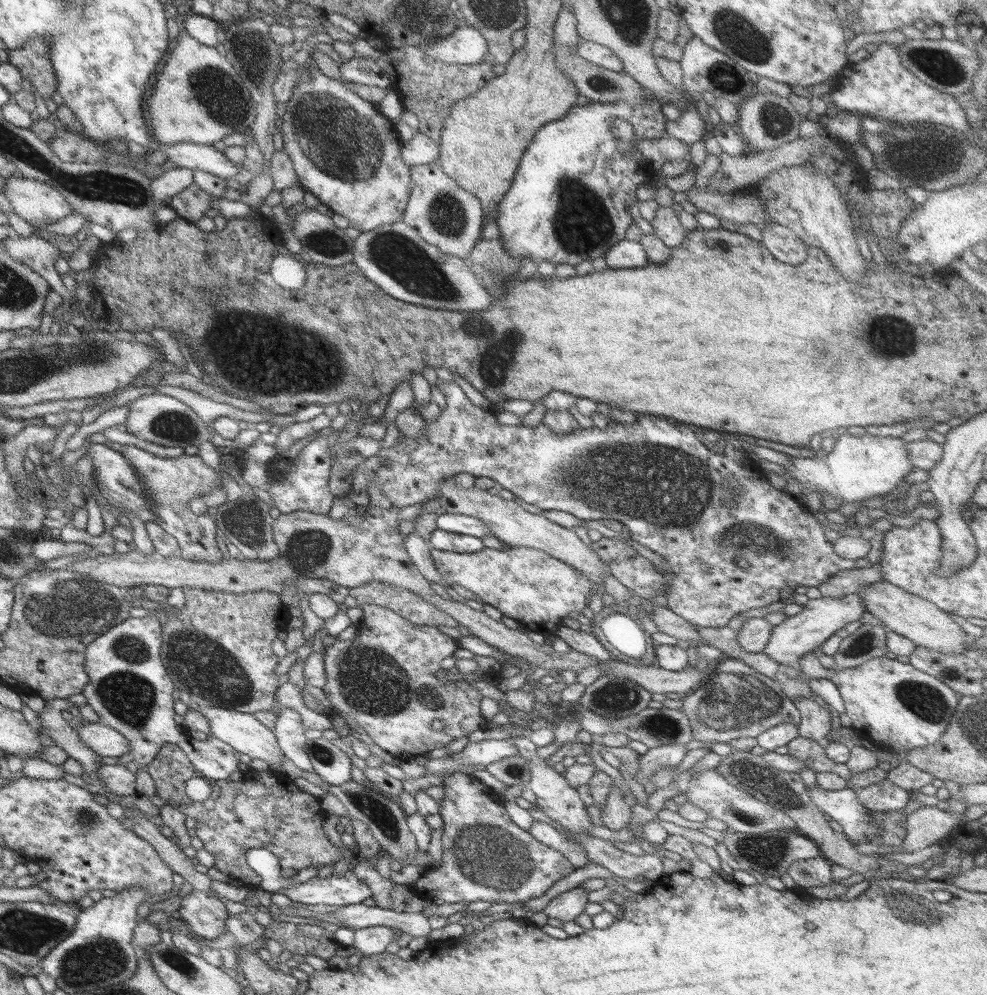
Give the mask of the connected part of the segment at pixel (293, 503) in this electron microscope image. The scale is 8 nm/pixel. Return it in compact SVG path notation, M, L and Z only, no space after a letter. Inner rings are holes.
M320 433L320 436L301 449L296 458L291 460L292 466L288 466L288 460L278 457L269 463L267 474L274 480L274 484L269 485L267 491L274 504L274 509L278 509L281 514L305 510L328 515L335 497L328 487L330 469L333 465L328 447L332 441L328 433Z

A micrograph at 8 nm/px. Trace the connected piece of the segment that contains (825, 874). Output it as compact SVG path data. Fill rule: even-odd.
M820 856L808 860L797 860L788 868L787 873L794 879L797 886L810 888L810 886L833 886L830 867L832 862Z

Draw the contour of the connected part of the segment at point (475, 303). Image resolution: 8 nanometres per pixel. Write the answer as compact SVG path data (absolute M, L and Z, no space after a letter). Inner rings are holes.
M403 221L378 226L353 240L352 263L382 291L398 300L432 310L470 314L490 306L491 294L470 272L464 259L444 254L422 240L416 229Z

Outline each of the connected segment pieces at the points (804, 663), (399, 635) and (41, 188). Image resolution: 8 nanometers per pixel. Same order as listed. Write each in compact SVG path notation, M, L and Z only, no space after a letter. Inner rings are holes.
M811 653L800 659L800 669L804 679L808 681L823 678L832 681L842 696L845 713L852 721L851 727L862 730L866 736L896 754L908 753L938 741L947 729L959 702L957 692L939 679L916 670L910 664L890 660L885 656L868 660L856 668L828 672Z
M362 604L361 608L364 614L357 624L360 634L354 640L337 640L324 651L326 684L323 691L334 709L354 720L374 744L400 761L417 759L434 749L446 747L454 739L468 736L474 730L488 728L489 722L480 713L482 695L478 690L448 686L447 680L440 682L436 677L442 660L454 656L459 648L454 639L436 627L412 625L388 608L374 604ZM436 720L442 722L442 727L432 725Z
M6 179L2 193L12 212L35 228L46 227L72 215L70 204L48 184L26 179Z

